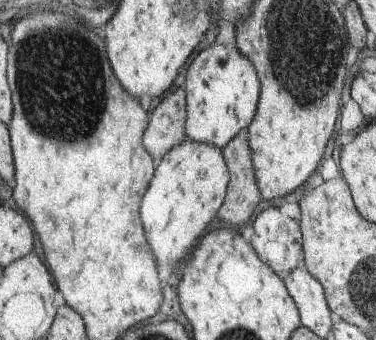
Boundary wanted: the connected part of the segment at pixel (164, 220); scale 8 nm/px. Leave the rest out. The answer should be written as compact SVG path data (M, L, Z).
M186 138L181 144L174 146L157 163L157 171L151 181L150 190L142 202L142 221L152 251L155 252L159 264L170 263L170 269L178 262L186 262L185 256L193 255L195 244L205 234L211 220L218 216L228 193L230 170L226 163L223 149L211 143L199 142Z

